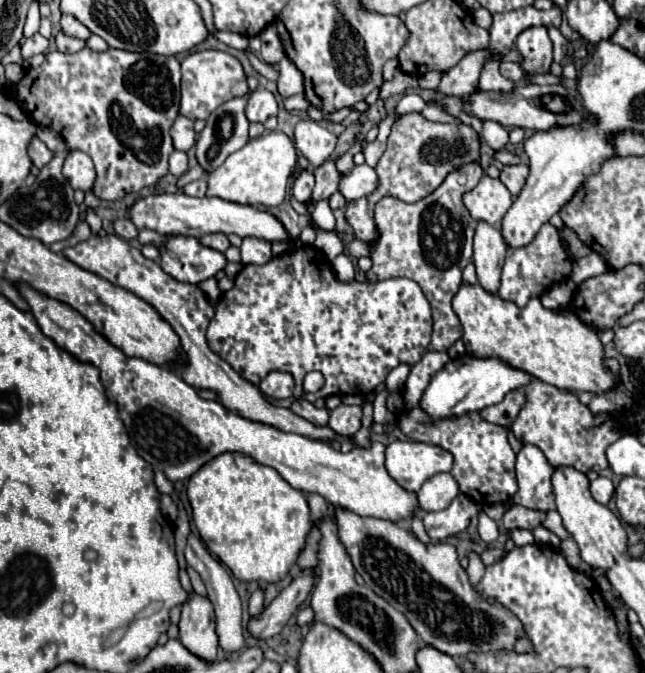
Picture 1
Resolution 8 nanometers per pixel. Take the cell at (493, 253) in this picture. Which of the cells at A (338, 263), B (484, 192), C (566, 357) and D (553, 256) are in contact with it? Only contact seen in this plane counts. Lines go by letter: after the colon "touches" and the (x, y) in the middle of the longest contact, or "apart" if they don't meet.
A: apart
B: touches (488, 223)
C: touches (485, 289)
D: touches (501, 270)

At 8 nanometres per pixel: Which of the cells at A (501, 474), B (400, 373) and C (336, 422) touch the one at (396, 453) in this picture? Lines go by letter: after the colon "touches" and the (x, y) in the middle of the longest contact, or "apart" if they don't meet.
A: touches (435, 445)
B: apart
C: apart

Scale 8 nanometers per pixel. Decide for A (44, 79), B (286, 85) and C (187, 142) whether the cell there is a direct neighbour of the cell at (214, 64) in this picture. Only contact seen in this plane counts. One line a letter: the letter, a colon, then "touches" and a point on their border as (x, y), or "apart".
A: touches (180, 88)
B: apart
C: touches (186, 117)

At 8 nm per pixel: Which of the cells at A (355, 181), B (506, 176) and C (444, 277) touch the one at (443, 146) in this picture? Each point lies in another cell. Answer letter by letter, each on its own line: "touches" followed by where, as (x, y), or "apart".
A: touches (372, 191)
B: apart
C: touches (414, 201)

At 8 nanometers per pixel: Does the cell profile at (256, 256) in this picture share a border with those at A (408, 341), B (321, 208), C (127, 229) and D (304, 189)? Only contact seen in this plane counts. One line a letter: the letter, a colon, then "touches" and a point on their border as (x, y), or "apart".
A: touches (258, 263)
B: apart
C: apart
D: apart

